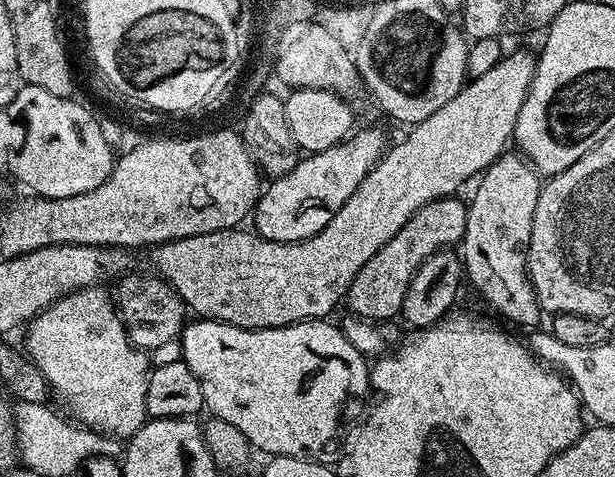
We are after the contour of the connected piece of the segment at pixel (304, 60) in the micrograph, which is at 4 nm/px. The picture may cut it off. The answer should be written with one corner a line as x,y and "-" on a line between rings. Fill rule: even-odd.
296,23
288,25
288,29
284,29
282,39
280,39
278,57
280,57
278,59
280,73
276,79
281,84
285,84
288,89
330,90
331,93
338,94
347,101
355,101
354,99
364,93
364,89
358,84
352,65
348,63
338,43
328,33
316,27
304,27
304,25
296,27
-
306,31
308,33
314,31
314,35
318,31
318,37
300,37

